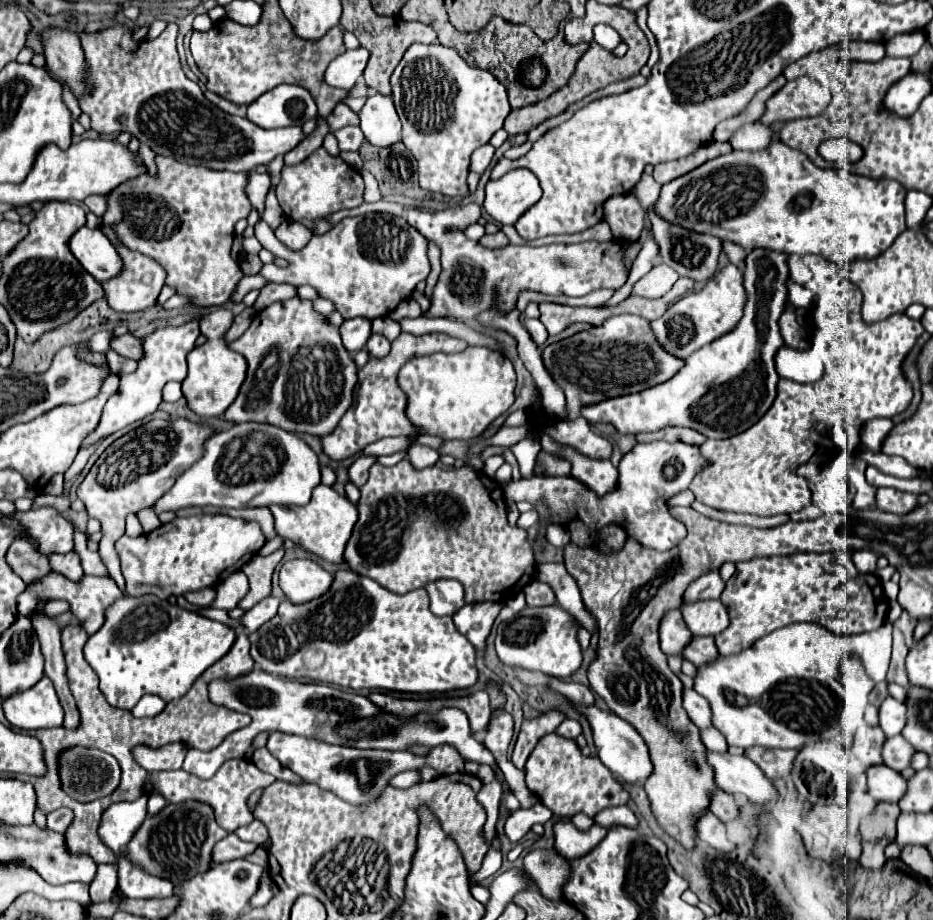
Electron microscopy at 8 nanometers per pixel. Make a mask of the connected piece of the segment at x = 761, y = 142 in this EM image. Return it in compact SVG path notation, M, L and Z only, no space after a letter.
M753 122L753 124L741 126L733 134L733 138L729 142L731 142L731 146L735 150L751 150L751 152L755 152L755 150L767 148L769 142L771 142L771 138L773 138L773 130L769 126Z

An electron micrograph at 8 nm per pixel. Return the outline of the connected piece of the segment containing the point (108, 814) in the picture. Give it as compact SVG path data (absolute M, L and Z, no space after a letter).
M147 796L135 802L111 804L103 812L99 824L99 836L101 842L113 850L117 860L125 850L125 846L131 842L133 832L137 832L137 828L143 824L145 818L147 818Z

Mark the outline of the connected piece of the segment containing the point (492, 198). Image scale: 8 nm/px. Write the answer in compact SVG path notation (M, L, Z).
M511 170L485 186L485 210L501 224L515 224L539 198L539 180L529 170Z

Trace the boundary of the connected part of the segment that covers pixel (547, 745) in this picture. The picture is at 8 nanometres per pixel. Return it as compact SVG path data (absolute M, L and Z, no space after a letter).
M547 734L529 754L525 764L527 788L533 790L541 802L561 820L569 820L575 814L587 814L595 818L601 810L623 806L629 802L629 792L621 782L597 760L597 756L585 756L575 740L565 740L557 734Z

